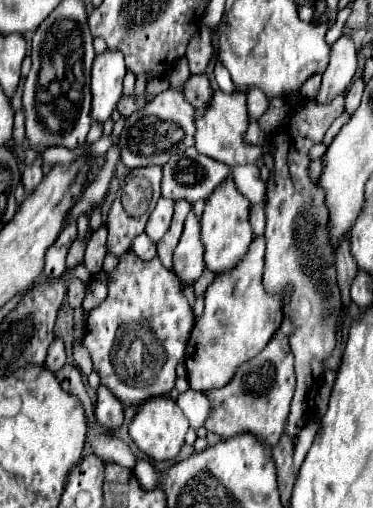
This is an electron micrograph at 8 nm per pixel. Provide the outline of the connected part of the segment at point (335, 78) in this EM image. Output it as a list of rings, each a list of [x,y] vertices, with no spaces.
[[[342,34],[330,44],[330,62],[322,74],[322,88],[316,96],[318,102],[328,102],[340,92],[348,90],[356,74],[356,46],[348,34]]]

